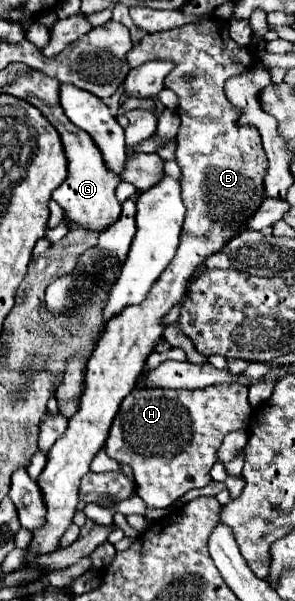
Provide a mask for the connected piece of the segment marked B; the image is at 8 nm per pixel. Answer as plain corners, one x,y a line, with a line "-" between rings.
207,17
171,31
145,35
141,43
127,53
131,67
159,59
169,59
175,63
173,71
165,77
165,87
171,89
179,99
177,115
181,119
181,127
177,133
177,163
181,167
181,195
187,207
181,243
177,255
161,273
161,279
153,283
145,301
127,307
121,311
121,315
111,319
105,325
93,355
89,357
79,411
73,415
73,419
69,419
65,435
51,447
47,455
47,467
37,479
47,503
47,521
45,531
41,531
41,535
37,535
37,539
31,543
35,555
23,561
23,565
33,563
37,555
55,551
59,547
61,535
73,523
79,503
81,479
89,473
93,457
105,447
111,421
119,411
121,401
135,389
147,357
155,351
155,345
165,331
163,317
175,303
181,301
191,273
209,255
217,253
231,237
235,237
241,229
241,223
245,223
245,215
251,215
253,209
261,205
263,175
267,171
261,135
257,127
237,123
241,109
233,107
233,103
229,103
225,97
225,81
233,75
253,69
257,63
255,51
231,39
227,21

